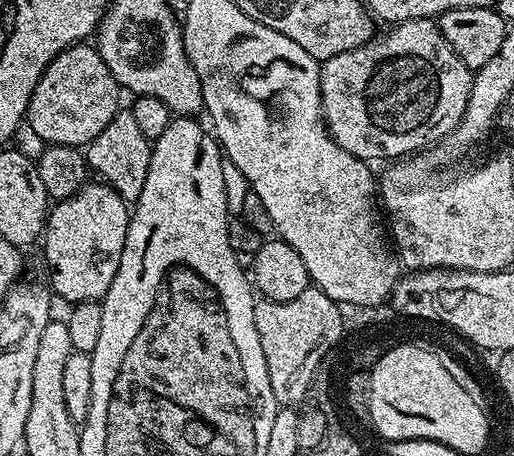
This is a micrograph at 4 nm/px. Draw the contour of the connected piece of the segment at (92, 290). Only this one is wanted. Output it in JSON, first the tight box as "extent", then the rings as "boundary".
{"extent":[41,181,131,304],"boundary":[[[101,181],[87,182],[72,197],[55,202],[46,216],[46,230],[41,240],[46,254],[46,271],[50,274],[48,286],[55,296],[67,299],[67,304],[92,303],[101,300],[116,277],[120,265],[120,253],[124,253],[124,237],[128,237],[131,208],[113,189]]]}

